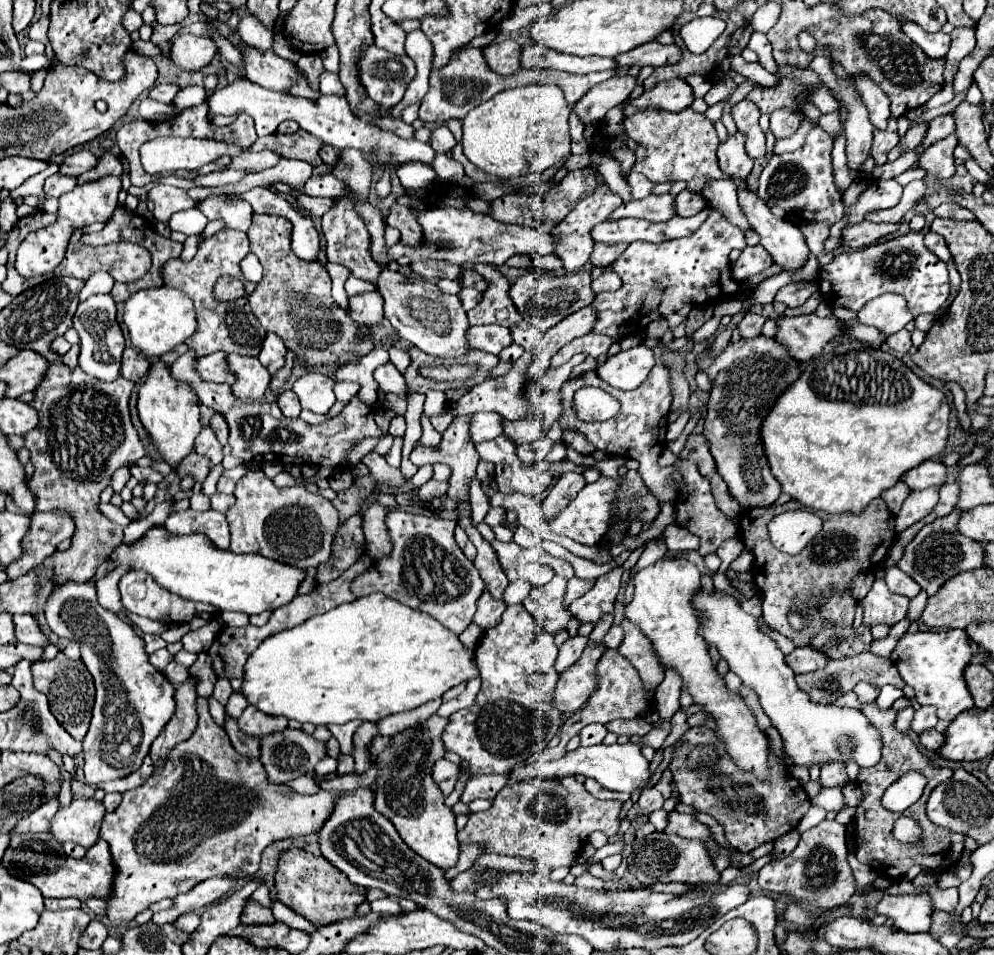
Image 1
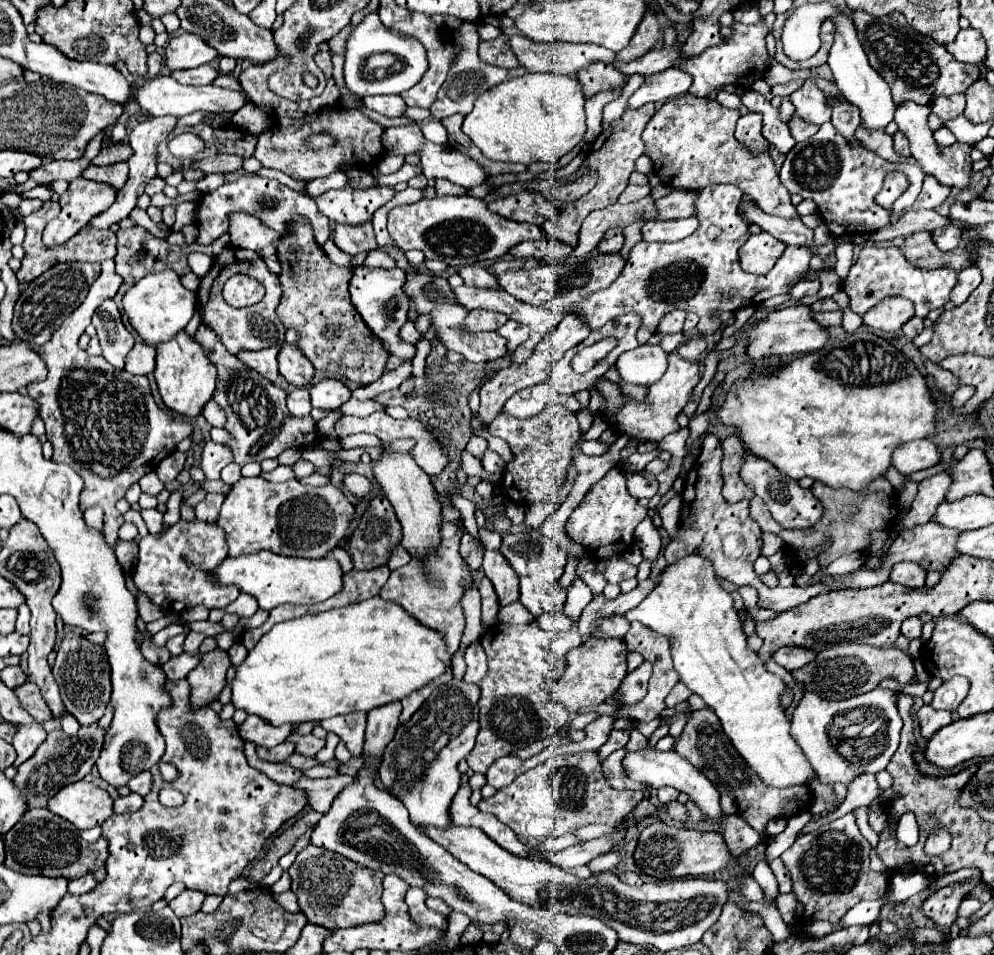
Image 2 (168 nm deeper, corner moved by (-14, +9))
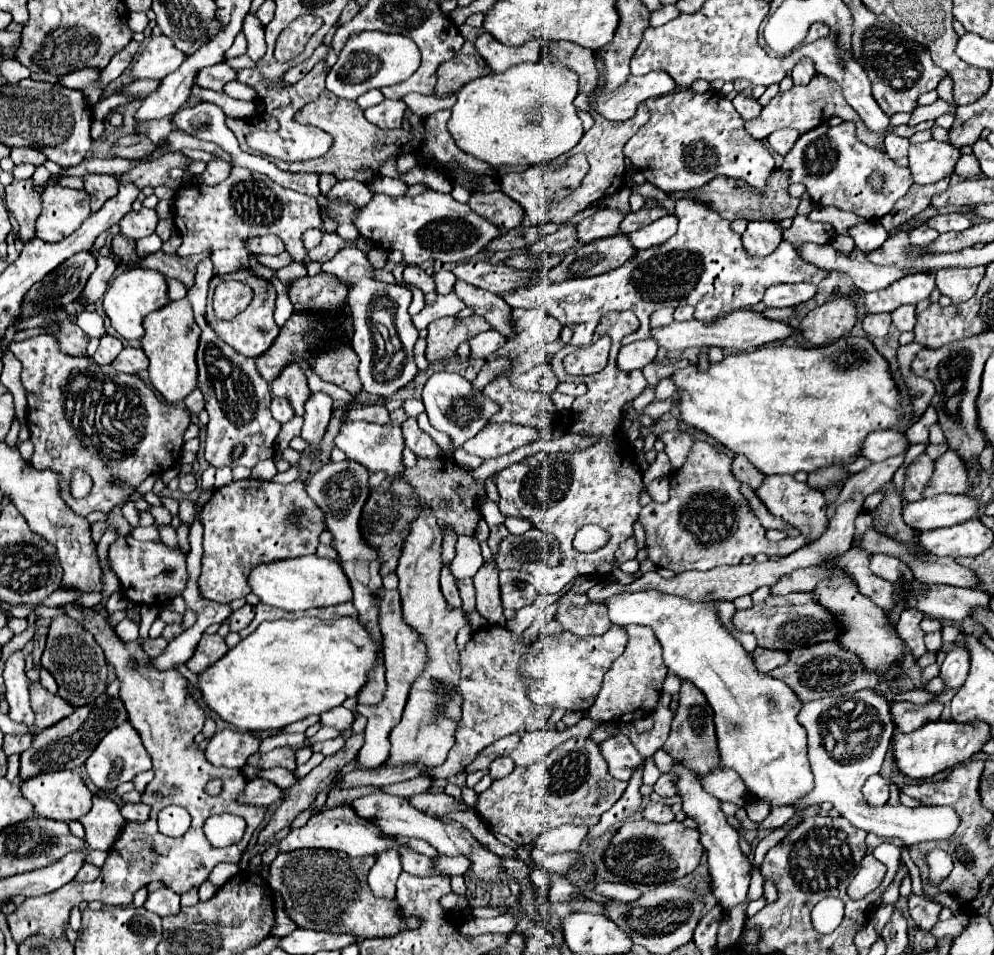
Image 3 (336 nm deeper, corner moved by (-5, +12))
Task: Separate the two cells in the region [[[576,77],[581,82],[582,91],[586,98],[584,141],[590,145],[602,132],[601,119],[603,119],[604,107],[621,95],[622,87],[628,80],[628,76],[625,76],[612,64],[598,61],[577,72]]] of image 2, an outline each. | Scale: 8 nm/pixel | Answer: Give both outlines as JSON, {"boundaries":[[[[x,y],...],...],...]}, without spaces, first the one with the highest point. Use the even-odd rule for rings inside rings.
{"boundaries":[[[[601,61],[580,70],[576,77],[581,82],[586,99],[594,97],[596,93],[608,91],[608,89],[620,89],[628,80],[628,76],[625,76],[615,66]]],[[[608,89],[596,93],[594,97],[590,97],[585,101],[585,116],[586,116],[586,132],[584,141],[587,145],[592,144],[592,141],[601,134],[601,119],[603,119],[603,109],[611,101],[617,99],[622,92],[620,89]]]]}

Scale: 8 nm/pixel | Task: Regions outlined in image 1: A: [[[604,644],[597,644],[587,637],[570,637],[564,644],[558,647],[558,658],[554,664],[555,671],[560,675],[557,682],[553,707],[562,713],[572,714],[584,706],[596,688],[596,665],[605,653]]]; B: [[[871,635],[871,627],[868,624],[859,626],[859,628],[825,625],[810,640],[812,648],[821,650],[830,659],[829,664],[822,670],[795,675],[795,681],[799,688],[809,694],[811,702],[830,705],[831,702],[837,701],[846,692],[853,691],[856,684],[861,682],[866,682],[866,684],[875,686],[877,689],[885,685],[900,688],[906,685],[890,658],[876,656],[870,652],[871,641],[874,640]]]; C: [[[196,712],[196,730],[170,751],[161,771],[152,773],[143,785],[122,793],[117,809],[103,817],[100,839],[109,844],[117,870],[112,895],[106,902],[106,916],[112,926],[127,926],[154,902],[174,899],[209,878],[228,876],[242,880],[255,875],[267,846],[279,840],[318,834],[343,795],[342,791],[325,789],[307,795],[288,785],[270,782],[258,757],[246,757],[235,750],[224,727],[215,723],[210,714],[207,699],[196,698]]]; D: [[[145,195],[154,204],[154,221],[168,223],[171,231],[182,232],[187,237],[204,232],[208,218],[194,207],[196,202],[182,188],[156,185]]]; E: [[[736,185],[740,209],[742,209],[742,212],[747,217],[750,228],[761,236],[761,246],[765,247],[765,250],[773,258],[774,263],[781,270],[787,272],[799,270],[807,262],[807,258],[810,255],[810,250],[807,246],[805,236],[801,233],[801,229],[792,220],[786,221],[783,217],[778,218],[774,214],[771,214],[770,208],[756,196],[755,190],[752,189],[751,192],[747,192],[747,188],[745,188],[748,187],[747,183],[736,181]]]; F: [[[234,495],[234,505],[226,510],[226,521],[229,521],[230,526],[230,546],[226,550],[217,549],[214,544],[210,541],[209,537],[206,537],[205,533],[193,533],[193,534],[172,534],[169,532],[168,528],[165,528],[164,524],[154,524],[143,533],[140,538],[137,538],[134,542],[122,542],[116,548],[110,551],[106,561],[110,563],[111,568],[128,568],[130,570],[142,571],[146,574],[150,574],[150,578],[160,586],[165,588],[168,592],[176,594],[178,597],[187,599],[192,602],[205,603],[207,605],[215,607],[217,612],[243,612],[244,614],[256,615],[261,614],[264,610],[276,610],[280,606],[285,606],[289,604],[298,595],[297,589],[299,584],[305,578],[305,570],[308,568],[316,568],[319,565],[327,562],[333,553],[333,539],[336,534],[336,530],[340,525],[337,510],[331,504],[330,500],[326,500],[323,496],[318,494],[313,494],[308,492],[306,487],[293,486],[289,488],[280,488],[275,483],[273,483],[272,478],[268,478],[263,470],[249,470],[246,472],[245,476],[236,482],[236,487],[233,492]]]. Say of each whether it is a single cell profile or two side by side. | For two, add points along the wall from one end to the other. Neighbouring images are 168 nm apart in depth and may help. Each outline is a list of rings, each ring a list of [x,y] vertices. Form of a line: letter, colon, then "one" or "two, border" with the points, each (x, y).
A: two, border (588, 639), (576, 661), (559, 674)
B: two, border (869, 651), (849, 656), (830, 659)
C: one
D: two, border (193, 207), (176, 211), (169, 218), (168, 222)
E: one
F: two, border (227, 549), (237, 553), (260, 553), (266, 557), (294, 565), (304, 571)

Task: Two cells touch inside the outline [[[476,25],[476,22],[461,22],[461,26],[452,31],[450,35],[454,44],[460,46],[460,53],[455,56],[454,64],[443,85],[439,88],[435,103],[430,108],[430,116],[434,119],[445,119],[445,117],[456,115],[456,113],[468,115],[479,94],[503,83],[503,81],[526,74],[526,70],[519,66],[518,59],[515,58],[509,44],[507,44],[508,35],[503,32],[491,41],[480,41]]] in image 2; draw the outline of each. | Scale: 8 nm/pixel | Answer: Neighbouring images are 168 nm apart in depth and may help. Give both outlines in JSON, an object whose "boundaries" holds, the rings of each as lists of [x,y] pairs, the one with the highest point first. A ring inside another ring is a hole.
{"boundaries":[[[[461,22],[461,26],[452,31],[450,35],[454,44],[460,46],[460,53],[455,56],[454,64],[443,85],[439,88],[435,103],[430,108],[430,116],[434,119],[445,119],[445,117],[456,115],[456,113],[468,115],[473,109],[474,101],[479,97],[479,94],[495,87],[495,85],[499,85],[499,83],[503,83],[503,81],[526,74],[526,70],[521,66],[514,69],[502,69],[495,65],[484,64],[478,55],[480,36],[477,33],[476,25],[476,22]]],[[[504,32],[491,41],[480,41],[478,45],[479,59],[484,64],[495,65],[502,69],[520,67],[518,59],[515,58],[507,41],[508,35]]]]}

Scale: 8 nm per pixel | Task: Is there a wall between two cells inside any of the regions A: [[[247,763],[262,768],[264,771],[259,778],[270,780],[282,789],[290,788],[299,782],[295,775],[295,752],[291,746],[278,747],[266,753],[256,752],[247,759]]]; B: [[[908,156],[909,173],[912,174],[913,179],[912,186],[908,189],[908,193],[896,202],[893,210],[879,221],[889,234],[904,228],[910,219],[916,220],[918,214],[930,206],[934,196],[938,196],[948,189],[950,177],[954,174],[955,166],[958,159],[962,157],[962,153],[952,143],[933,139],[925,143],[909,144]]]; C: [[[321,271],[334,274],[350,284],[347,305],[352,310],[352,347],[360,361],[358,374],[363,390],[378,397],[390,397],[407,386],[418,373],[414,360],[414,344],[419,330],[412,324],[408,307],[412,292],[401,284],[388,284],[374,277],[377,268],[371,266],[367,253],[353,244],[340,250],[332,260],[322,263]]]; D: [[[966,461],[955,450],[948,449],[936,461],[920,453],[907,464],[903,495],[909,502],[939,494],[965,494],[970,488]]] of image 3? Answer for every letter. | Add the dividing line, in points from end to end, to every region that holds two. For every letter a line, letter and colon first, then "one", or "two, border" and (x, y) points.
A: two, border (264, 770), (275, 766), (294, 770)
B: two, border (949, 177), (942, 177), (933, 183), (913, 183)
C: one
D: two, border (935, 461), (933, 473), (924, 490), (925, 496)

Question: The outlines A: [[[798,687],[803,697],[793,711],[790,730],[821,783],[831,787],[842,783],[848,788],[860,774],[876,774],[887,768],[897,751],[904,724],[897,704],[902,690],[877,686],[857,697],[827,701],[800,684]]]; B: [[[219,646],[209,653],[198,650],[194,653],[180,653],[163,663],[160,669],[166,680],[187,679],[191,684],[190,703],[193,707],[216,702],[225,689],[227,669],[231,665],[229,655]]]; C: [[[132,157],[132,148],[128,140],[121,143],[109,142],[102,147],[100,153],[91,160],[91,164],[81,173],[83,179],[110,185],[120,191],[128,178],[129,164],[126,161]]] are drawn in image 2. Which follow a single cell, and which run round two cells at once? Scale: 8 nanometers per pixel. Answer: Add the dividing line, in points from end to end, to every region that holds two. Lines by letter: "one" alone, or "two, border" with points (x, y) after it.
A: one
B: two, border (203, 654), (200, 657), (200, 661), (186, 677)
C: two, border (125, 162), (114, 162), (106, 165), (91, 164)

